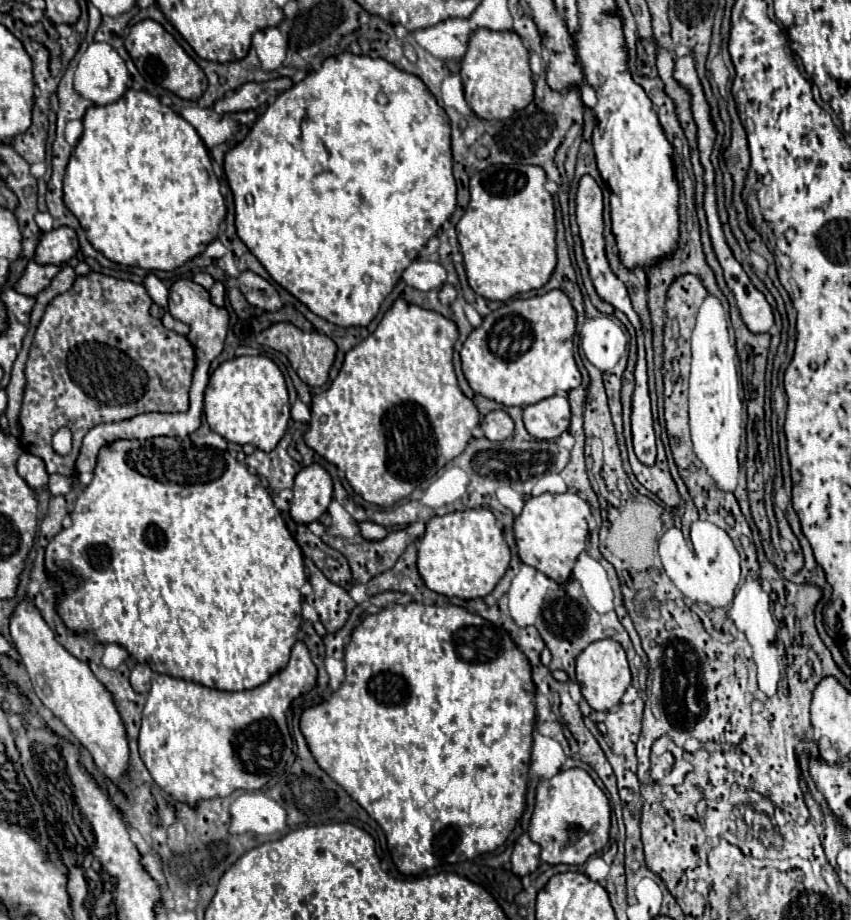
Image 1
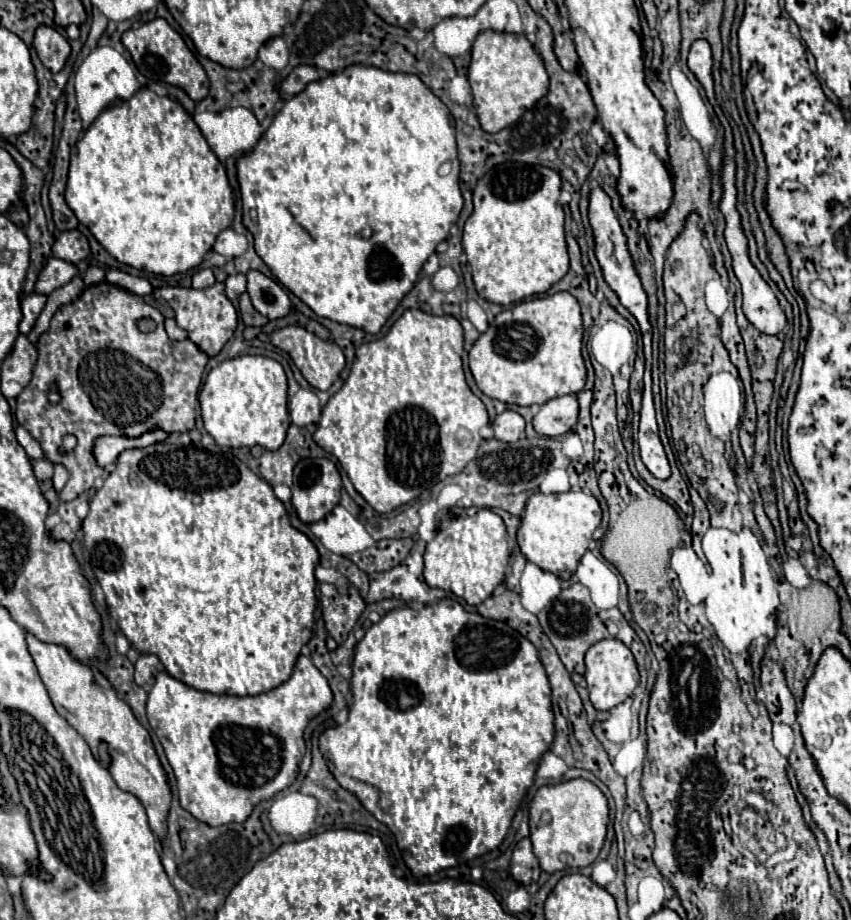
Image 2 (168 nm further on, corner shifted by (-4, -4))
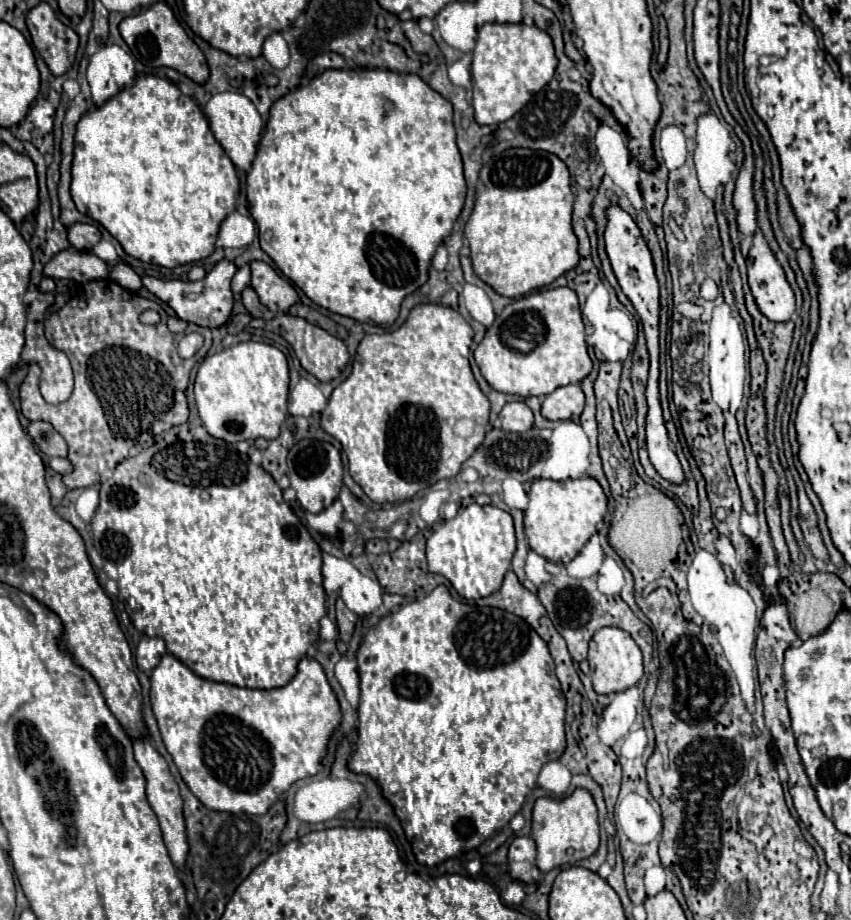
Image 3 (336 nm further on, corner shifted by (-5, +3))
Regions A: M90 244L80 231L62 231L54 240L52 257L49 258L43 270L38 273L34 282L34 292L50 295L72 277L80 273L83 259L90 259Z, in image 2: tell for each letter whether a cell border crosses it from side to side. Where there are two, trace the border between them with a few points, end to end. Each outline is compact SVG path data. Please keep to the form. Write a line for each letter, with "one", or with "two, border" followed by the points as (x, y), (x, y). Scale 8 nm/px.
A: two, border (52, 256), (62, 258), (78, 266)

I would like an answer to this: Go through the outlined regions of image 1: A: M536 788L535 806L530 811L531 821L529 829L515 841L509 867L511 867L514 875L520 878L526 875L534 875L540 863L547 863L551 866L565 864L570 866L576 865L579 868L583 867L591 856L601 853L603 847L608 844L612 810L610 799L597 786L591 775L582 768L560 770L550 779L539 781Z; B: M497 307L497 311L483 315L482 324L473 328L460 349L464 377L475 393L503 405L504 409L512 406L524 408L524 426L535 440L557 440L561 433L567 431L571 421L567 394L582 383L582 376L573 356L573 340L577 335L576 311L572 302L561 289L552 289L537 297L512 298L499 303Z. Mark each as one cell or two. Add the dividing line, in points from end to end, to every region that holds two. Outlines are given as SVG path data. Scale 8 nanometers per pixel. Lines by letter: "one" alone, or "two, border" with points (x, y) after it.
A: two, border (525, 833), (538, 846), (538, 859), (540, 862)
B: two, border (566, 395), (564, 393), (553, 394), (536, 402), (526, 404), (523, 407)

